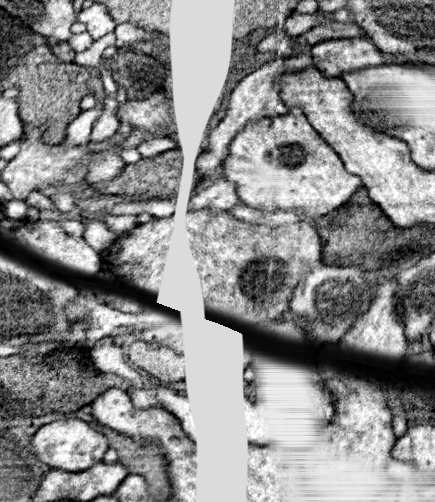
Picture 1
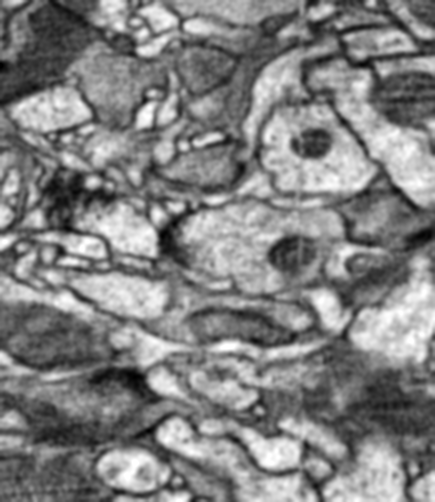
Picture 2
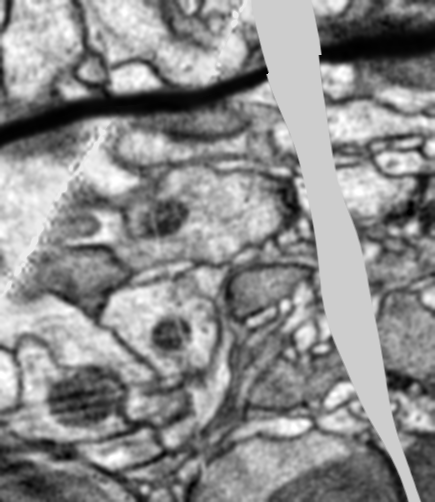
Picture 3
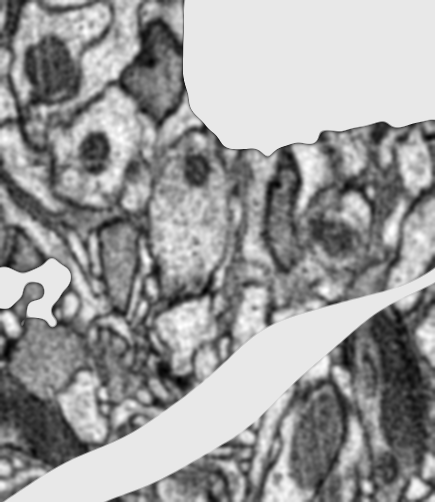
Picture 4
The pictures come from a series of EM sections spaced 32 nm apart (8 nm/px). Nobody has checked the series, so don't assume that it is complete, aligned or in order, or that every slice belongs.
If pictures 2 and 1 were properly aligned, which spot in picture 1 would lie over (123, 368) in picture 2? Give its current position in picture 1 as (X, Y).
(74, 341)

